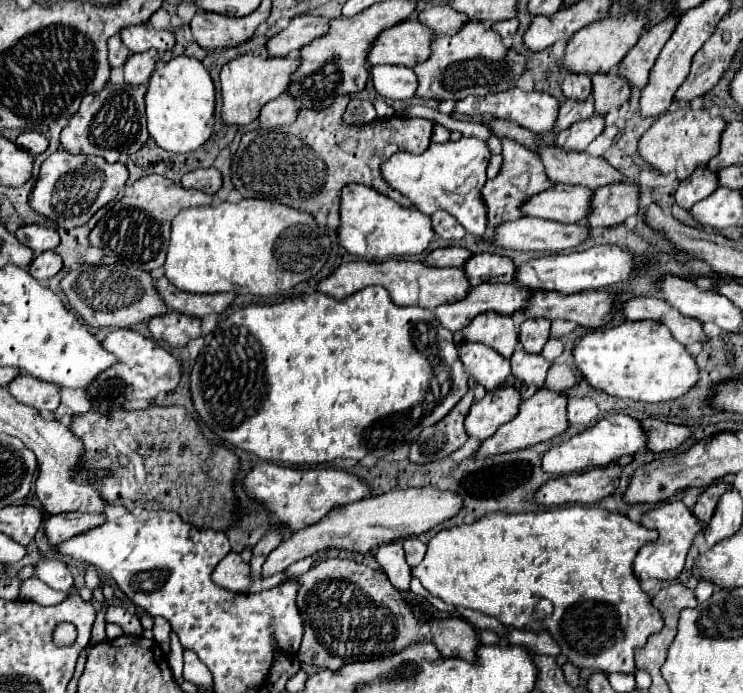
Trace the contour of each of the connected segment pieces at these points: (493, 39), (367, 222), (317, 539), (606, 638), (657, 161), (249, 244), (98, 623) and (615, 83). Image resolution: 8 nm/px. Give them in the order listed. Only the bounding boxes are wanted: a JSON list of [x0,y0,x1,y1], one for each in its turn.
[[414,22,526,100],[338,184,432,260],[262,486,464,578],[412,506,664,674],[640,106,726,180],[166,200,330,294],[91,606,107,644],[594,72,630,114]]

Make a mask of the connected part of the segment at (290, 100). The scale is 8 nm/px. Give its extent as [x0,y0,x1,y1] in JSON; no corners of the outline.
[260,94,298,128]

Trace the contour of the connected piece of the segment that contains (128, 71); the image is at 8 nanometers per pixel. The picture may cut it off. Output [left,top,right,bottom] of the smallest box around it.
[124,50,158,86]

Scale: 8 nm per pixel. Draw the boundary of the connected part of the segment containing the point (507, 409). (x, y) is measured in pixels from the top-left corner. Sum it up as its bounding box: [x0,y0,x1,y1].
[466,386,520,440]

